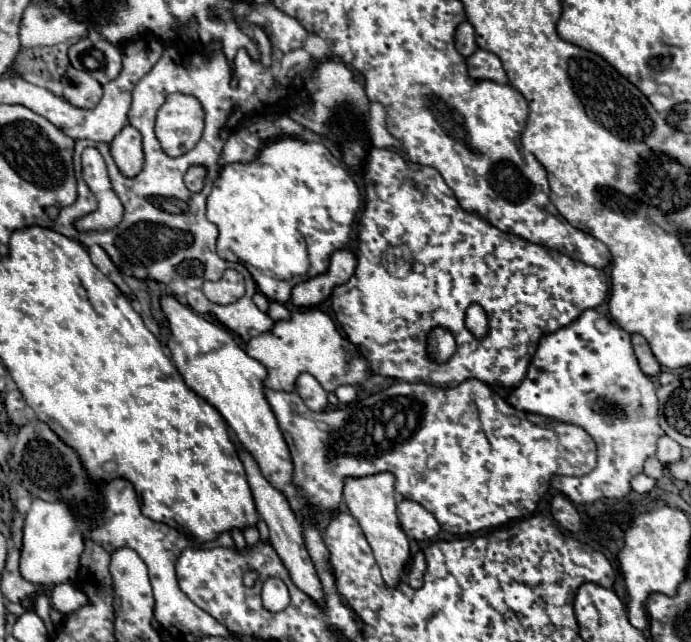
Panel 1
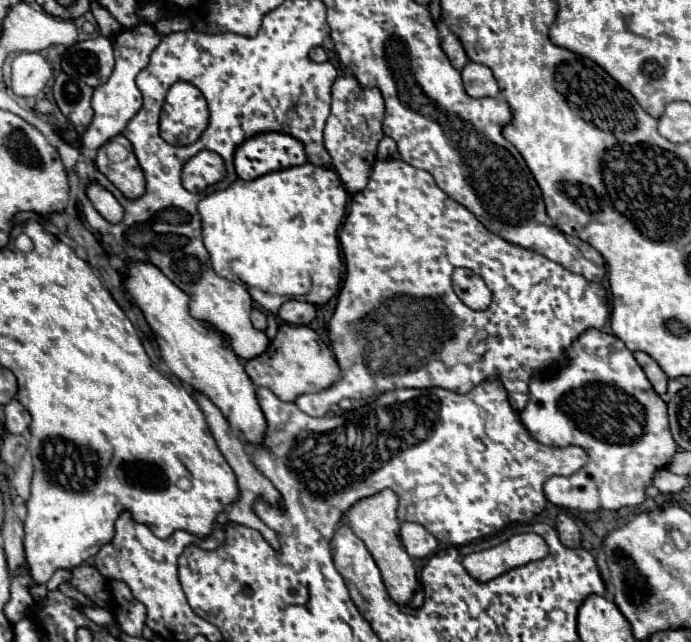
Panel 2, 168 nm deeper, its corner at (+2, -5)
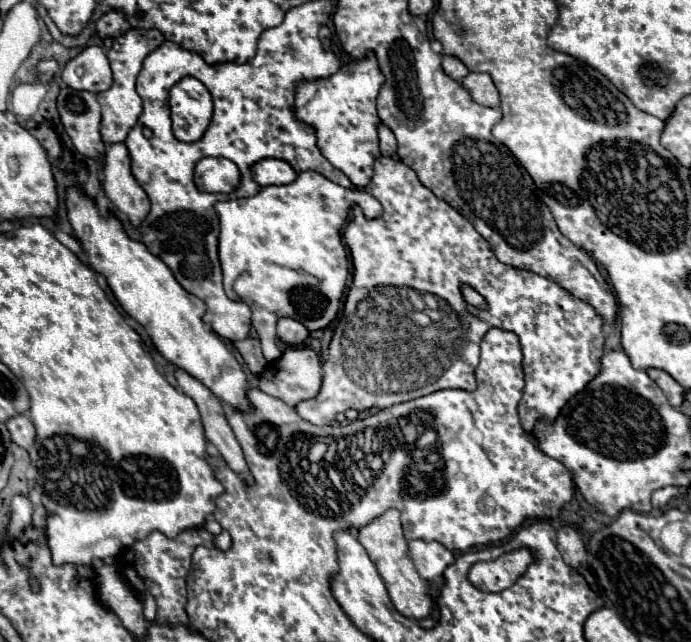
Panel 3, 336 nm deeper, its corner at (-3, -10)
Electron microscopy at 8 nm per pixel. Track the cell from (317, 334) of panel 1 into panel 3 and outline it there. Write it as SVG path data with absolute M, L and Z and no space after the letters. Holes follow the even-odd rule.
M287 346L283 358L269 362L265 370L257 376L257 386L269 396L281 398L289 406L297 406L301 400L311 400L321 390L321 358L313 348L295 348Z

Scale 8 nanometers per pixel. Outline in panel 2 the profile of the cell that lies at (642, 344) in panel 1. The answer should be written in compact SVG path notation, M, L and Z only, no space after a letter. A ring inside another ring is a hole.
M636 351L634 357L636 357L636 361L640 363L640 367L644 369L646 377L648 377L648 381L652 383L652 387L656 389L656 393L658 393L658 395L664 395L664 393L668 391L668 389L666 389L668 377L666 377L666 373L660 369L660 365L658 365L650 355L646 355L646 353L642 353L642 351Z

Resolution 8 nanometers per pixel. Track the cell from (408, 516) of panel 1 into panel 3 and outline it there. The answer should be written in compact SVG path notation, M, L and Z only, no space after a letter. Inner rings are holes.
M409 540L409 552L417 572L425 580L439 580L443 570L455 560L453 552L435 540Z

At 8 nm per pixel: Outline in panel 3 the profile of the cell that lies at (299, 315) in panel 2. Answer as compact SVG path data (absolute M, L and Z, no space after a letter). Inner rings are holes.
M279 318L277 336L289 346L299 346L299 344L303 344L309 338L309 330L299 320Z

